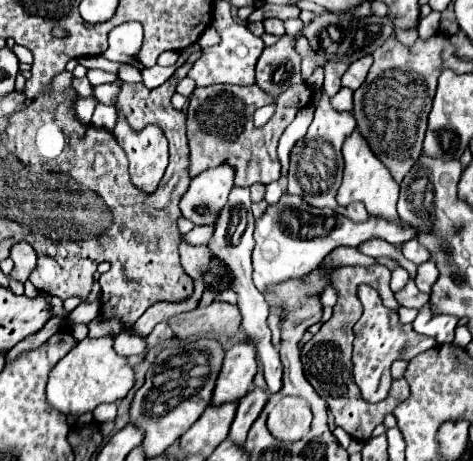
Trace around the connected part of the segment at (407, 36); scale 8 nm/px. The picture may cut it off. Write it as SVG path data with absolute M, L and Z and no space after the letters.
M417 29L411 30L395 30L395 36L397 36L397 40L401 42L401 44L405 44L405 46L413 46L415 41L418 38Z

